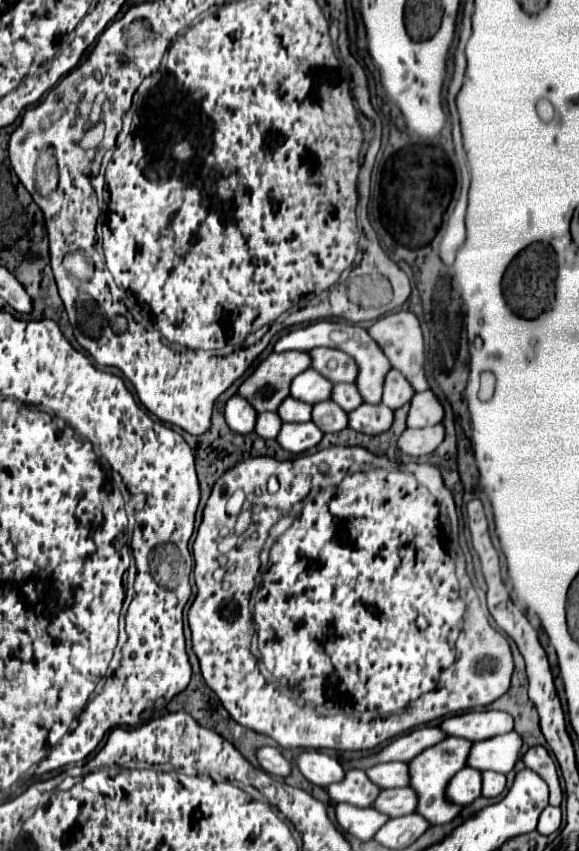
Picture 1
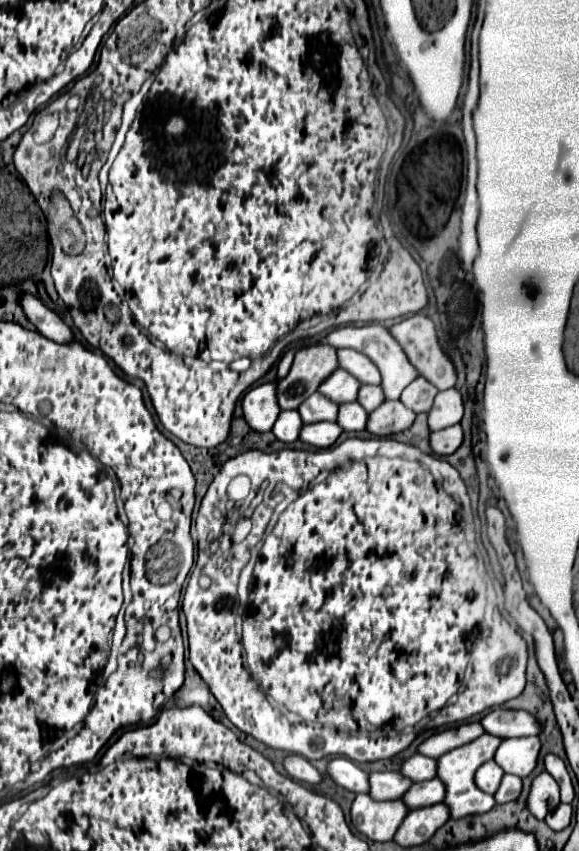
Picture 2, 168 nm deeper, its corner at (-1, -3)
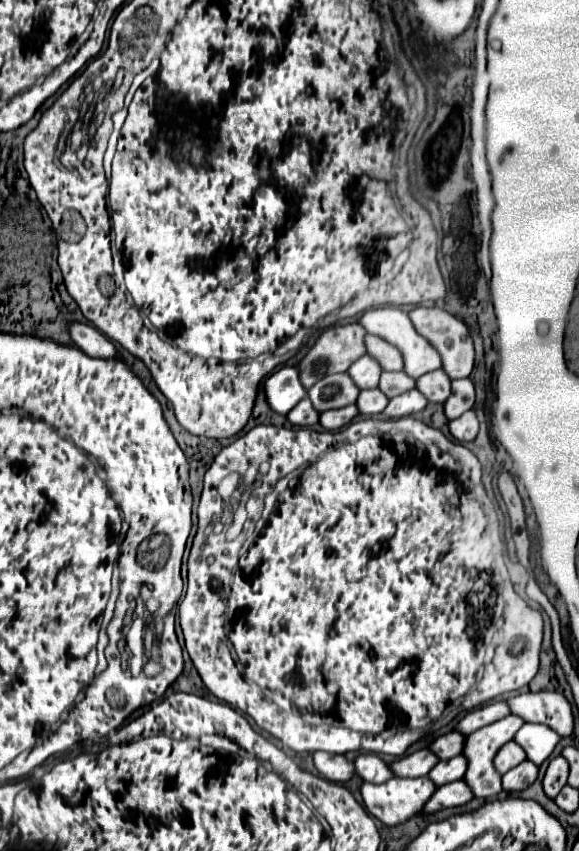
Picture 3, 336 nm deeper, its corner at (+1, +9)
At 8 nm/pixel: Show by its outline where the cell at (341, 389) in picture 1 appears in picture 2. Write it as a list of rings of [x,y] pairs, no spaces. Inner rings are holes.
[[[361,386],[361,396],[357,398],[357,402],[361,402],[361,406],[367,410],[367,412],[373,412],[375,408],[381,406],[381,402],[385,402],[385,394],[383,394],[383,388],[381,386]]]

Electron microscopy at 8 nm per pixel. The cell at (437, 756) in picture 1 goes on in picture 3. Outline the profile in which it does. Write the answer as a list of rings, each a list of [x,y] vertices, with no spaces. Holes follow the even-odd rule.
[[[505,716],[503,720],[487,724],[485,728],[479,728],[465,738],[461,754],[467,756],[467,772],[465,772],[463,780],[471,788],[475,798],[491,798],[501,792],[501,774],[497,774],[497,770],[493,768],[493,756],[505,742],[509,742],[515,736],[515,732],[521,728],[521,724],[523,724],[523,720],[519,716]]]

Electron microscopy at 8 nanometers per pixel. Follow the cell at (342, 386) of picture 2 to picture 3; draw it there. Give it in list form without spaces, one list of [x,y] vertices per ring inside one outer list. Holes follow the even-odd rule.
[[[365,354],[365,356],[361,356],[361,360],[355,360],[355,364],[351,364],[347,374],[351,376],[351,380],[355,380],[355,384],[359,384],[361,390],[375,388],[379,382],[381,366],[371,356]]]

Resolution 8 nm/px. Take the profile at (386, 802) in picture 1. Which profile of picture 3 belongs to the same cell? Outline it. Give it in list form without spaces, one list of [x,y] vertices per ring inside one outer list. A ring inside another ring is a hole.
[[[455,756],[451,760],[441,760],[439,764],[435,764],[435,768],[431,768],[431,772],[427,774],[427,778],[435,784],[435,786],[445,786],[449,782],[461,780],[463,774],[467,770],[467,760],[463,756]]]

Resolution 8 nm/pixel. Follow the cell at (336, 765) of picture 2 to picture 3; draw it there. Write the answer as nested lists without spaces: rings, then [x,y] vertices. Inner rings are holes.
[[[359,754],[355,760],[353,760],[353,766],[355,766],[355,772],[365,780],[365,782],[375,782],[375,784],[381,784],[389,778],[393,778],[389,766],[385,764],[385,760],[381,760],[379,756],[375,754]]]

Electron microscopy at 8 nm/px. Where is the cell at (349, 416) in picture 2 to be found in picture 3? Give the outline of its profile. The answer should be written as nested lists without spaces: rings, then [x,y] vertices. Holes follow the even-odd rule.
[[[375,388],[375,390],[361,390],[355,406],[361,416],[377,416],[383,412],[387,402],[389,402],[387,396]]]

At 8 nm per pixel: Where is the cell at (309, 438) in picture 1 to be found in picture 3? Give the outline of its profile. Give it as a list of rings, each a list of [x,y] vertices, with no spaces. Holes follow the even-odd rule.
[[[345,406],[345,408],[321,412],[321,414],[319,414],[319,424],[321,424],[325,430],[339,430],[339,428],[347,426],[355,416],[357,416],[355,406]]]

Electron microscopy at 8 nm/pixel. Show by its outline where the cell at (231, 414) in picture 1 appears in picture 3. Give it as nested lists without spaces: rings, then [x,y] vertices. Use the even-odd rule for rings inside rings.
[[[283,366],[275,370],[263,380],[261,388],[269,408],[277,414],[287,414],[307,394],[299,382],[295,366]]]

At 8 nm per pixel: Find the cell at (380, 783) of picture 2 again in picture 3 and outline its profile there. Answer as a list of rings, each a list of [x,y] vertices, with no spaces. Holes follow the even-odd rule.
[[[419,750],[419,752],[413,752],[409,756],[403,756],[391,762],[389,768],[395,778],[419,778],[419,776],[427,776],[427,772],[437,762],[439,758],[435,754],[431,754],[429,750]]]

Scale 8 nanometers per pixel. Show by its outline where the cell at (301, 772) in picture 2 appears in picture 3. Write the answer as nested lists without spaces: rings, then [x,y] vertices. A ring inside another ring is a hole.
[[[315,752],[313,754],[315,768],[321,776],[333,782],[345,782],[353,776],[353,764],[341,756],[341,754],[329,754],[329,752]]]

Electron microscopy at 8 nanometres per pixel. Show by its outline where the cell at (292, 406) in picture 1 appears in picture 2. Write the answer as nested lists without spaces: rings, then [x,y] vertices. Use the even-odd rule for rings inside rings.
[[[315,392],[313,396],[309,396],[309,400],[305,400],[305,404],[301,404],[299,412],[305,424],[315,424],[323,420],[335,422],[339,414],[339,402],[333,402],[327,396],[321,396],[319,392]]]

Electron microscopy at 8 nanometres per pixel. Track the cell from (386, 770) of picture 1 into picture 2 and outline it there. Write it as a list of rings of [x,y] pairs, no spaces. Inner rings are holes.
[[[415,754],[415,756],[411,756],[409,760],[403,762],[401,772],[405,772],[405,776],[413,778],[415,782],[431,780],[431,778],[437,776],[437,758]]]

